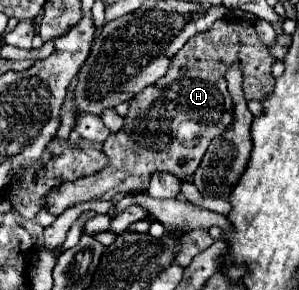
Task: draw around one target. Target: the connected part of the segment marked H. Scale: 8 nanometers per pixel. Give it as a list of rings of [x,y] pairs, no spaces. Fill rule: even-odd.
[[[244,19],[214,21],[208,31],[196,33],[186,41],[172,57],[164,77],[132,97],[124,127],[104,141],[108,165],[90,177],[64,183],[62,189],[48,197],[48,211],[60,215],[76,201],[110,201],[116,193],[144,193],[152,171],[168,171],[180,179],[190,177],[200,165],[210,141],[232,123],[234,111],[224,73],[232,63],[240,63],[240,55],[244,55],[244,97],[262,101],[272,91],[274,77],[270,67],[274,57],[260,43],[252,23]]]

